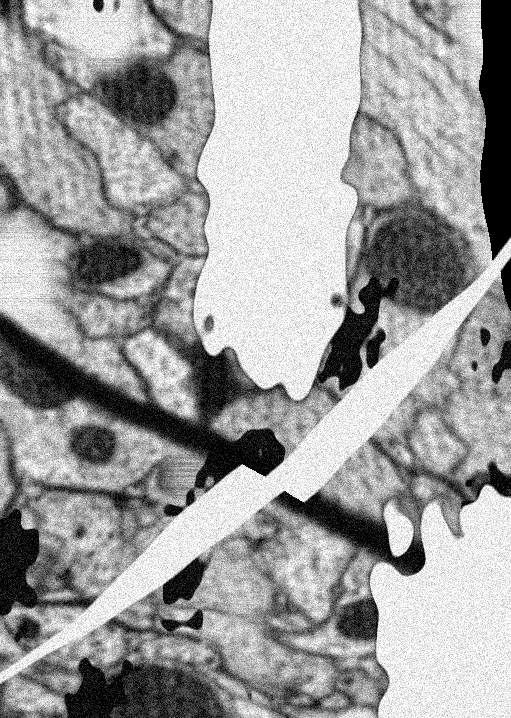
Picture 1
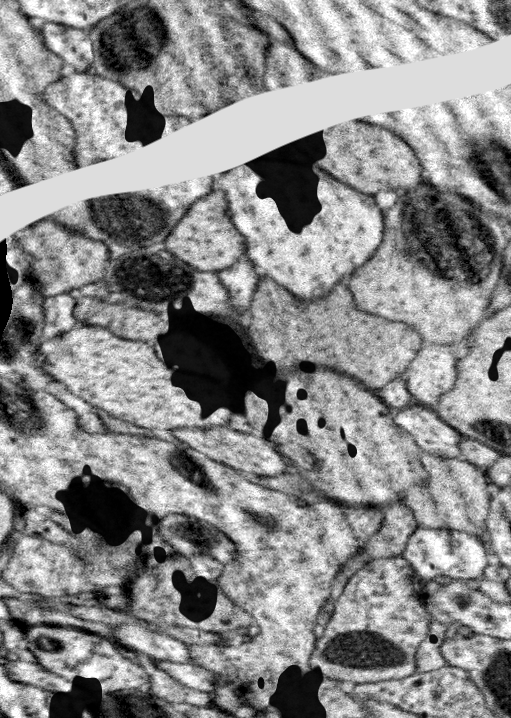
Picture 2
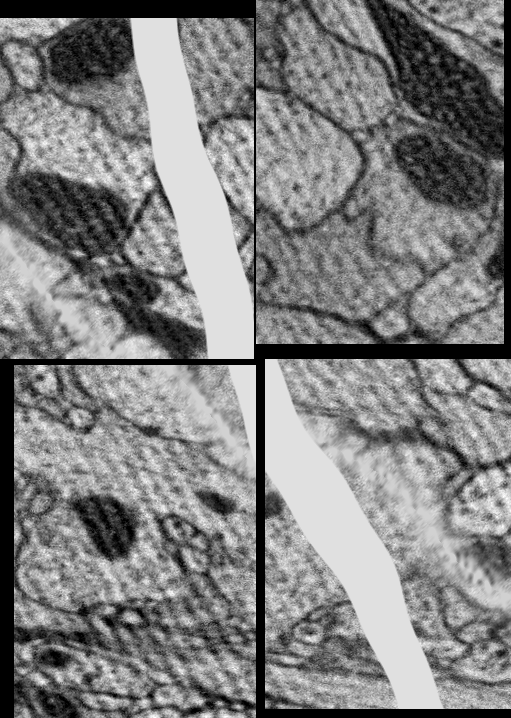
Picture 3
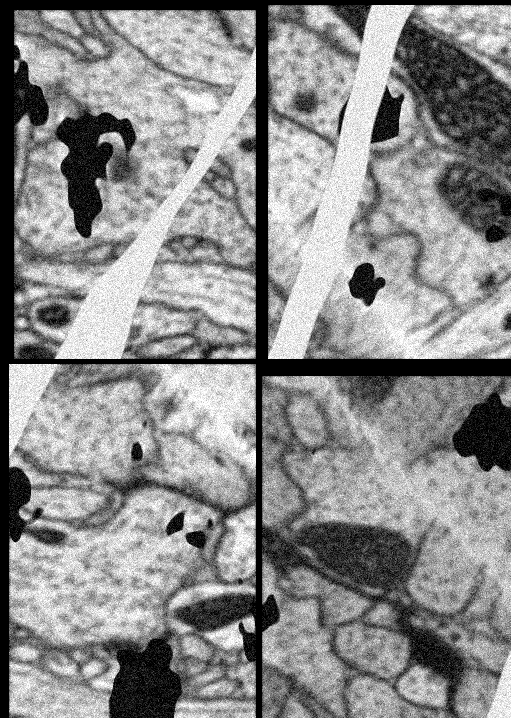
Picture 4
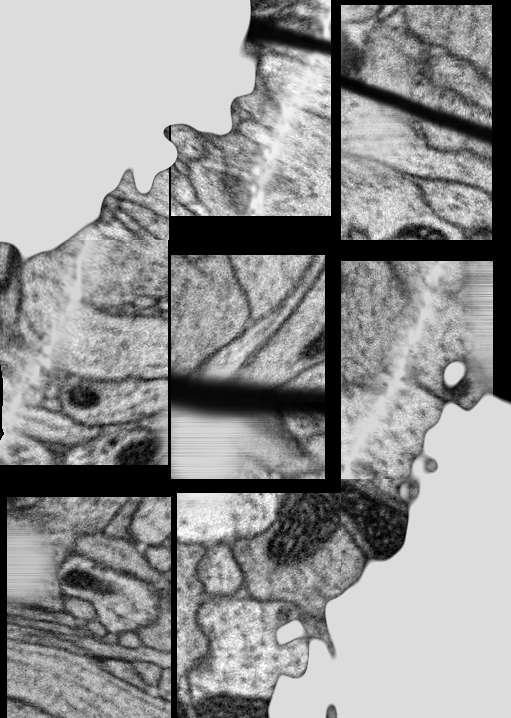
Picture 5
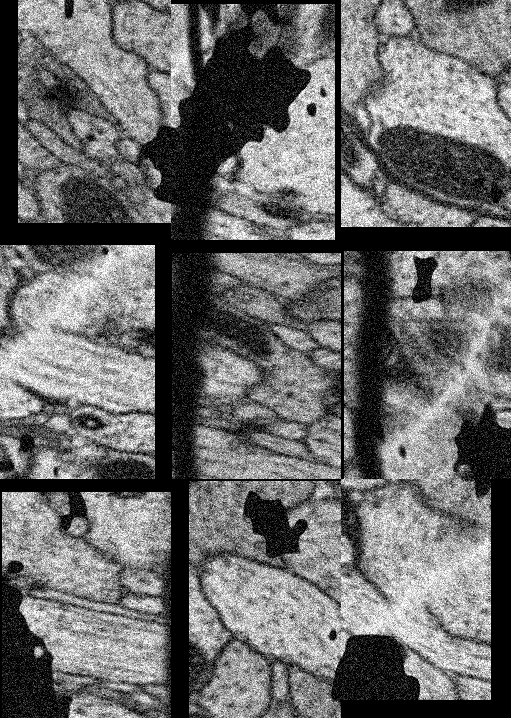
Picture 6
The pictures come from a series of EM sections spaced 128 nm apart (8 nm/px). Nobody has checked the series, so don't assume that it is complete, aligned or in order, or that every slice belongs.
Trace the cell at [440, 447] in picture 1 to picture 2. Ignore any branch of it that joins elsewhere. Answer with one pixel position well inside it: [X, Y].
[432, 373]

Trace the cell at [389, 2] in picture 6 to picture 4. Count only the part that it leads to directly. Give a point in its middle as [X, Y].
[303, 414]

